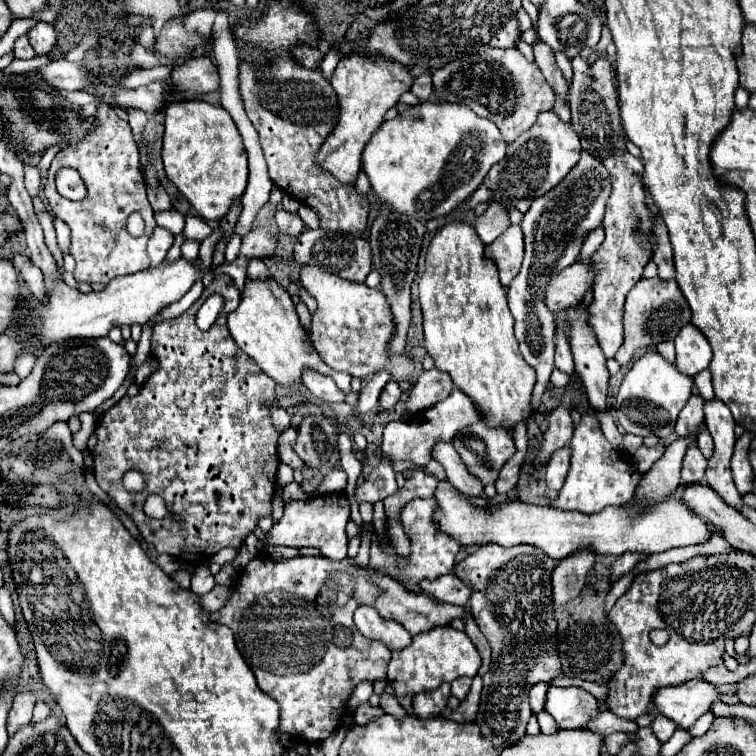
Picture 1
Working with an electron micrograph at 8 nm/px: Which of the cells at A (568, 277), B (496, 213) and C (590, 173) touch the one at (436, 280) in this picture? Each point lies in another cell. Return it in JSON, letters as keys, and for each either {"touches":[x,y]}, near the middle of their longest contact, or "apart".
{"A":"apart","B":{"touches":[479,236]},"C":{"touches":[520,350]}}

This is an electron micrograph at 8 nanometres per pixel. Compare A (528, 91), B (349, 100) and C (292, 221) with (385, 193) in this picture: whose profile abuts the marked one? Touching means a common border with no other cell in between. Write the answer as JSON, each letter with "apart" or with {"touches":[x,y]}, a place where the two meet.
{"A":{"touches":[478,115]},"B":{"touches":[364,144]},"C":"apart"}

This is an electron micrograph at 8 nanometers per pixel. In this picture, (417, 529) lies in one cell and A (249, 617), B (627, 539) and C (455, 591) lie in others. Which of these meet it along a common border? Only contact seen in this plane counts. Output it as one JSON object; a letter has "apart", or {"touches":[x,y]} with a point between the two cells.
{"A":{"touches":[388,577]},"B":{"touches":[439,523]},"C":{"touches":[436,578]}}

